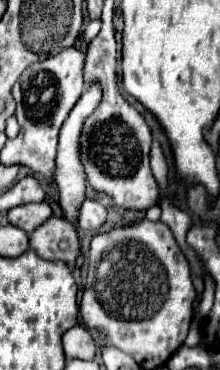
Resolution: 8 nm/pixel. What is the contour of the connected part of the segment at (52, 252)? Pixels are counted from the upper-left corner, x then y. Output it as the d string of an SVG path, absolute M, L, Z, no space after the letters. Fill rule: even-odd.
M48 218L30 234L30 248L44 260L62 260L66 264L76 260L78 232L64 218Z

